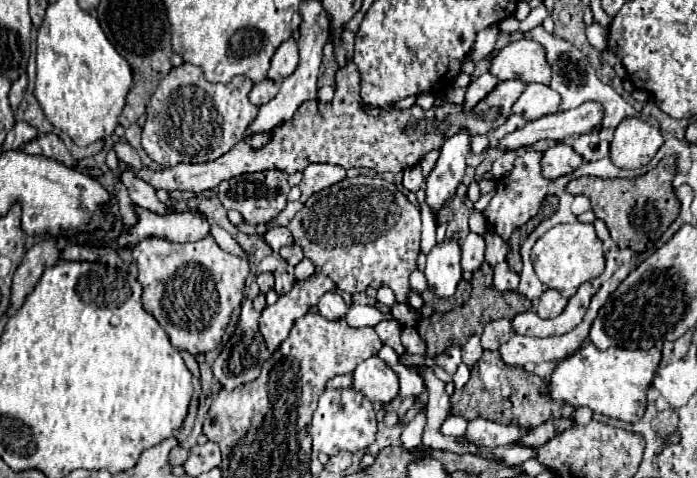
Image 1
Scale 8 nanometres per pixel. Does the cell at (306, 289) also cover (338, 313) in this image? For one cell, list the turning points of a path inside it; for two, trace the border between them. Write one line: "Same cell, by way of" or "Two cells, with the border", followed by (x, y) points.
Two cells, with the border (317, 305), (323, 294), (326, 294), (330, 291), (337, 291)

